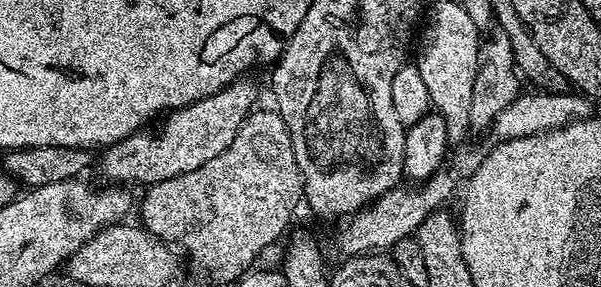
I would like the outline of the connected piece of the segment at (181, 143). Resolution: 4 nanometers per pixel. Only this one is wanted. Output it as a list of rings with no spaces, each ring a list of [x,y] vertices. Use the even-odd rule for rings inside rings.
[[[242,77],[211,97],[168,112],[152,129],[139,130],[100,152],[99,167],[101,163],[101,175],[105,178],[102,180],[109,185],[152,185],[191,173],[191,169],[199,169],[199,165],[207,165],[207,161],[219,157],[235,141],[235,133],[239,133],[247,117],[253,114],[256,103],[256,85],[249,77]]]

